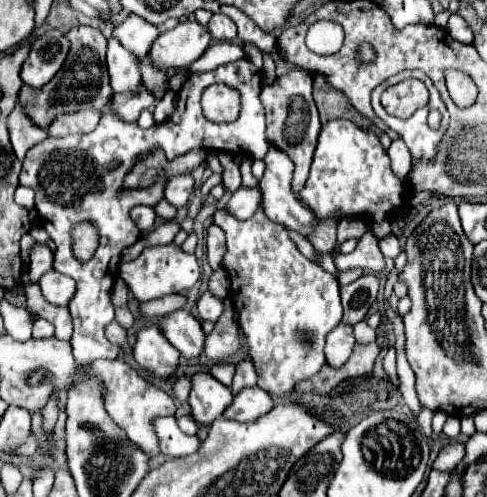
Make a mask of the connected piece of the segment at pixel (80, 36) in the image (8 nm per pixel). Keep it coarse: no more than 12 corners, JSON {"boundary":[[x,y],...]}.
{"boundary":[[89,26],[65,36],[63,68],[19,100],[43,128],[57,112],[105,108],[113,94],[105,36]]}

